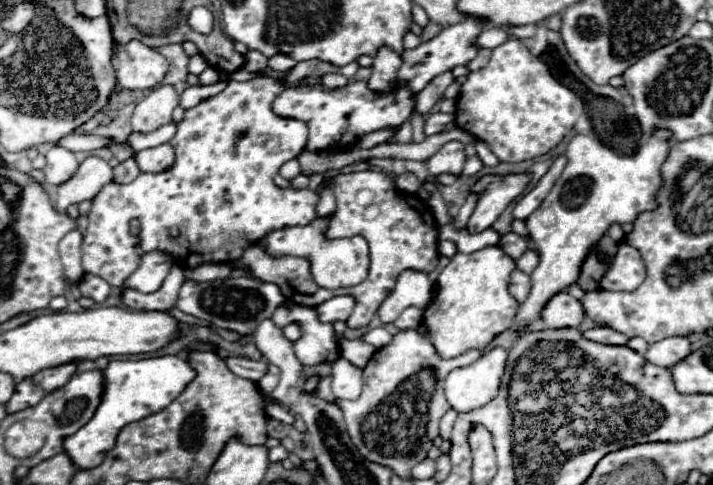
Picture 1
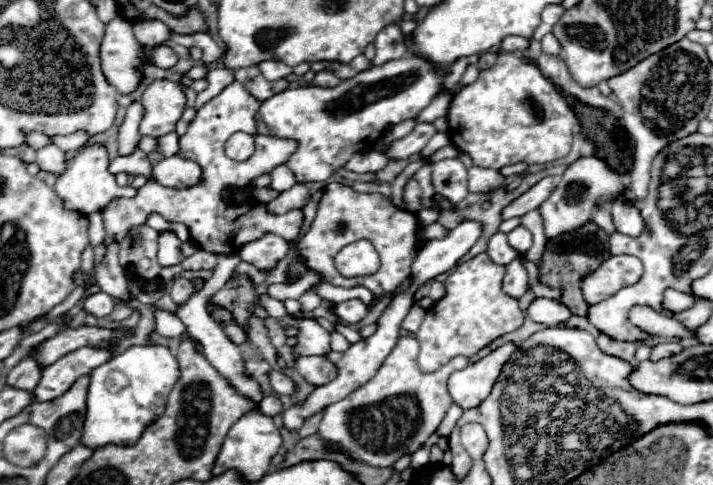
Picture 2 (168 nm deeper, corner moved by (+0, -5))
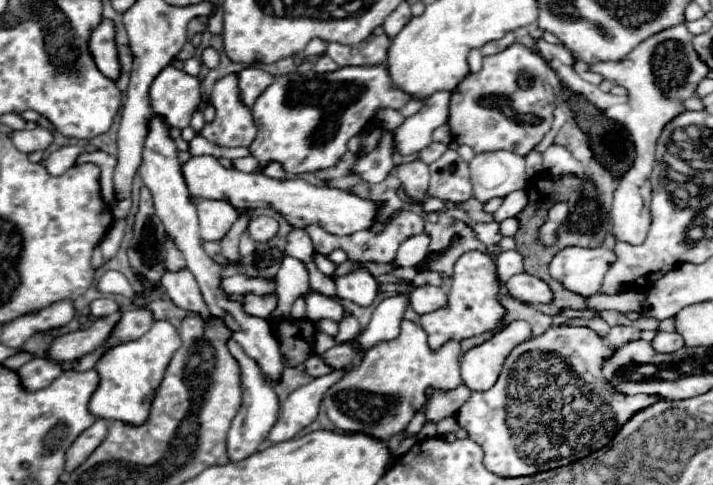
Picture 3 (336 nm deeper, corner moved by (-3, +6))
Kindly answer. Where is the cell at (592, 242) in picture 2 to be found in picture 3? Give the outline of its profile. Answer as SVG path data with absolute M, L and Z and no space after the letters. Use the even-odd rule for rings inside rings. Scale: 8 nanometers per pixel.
M537 173L531 183L529 183L529 189L527 189L527 207L517 215L517 221L519 221L519 229L515 233L515 245L517 245L517 251L523 255L525 259L525 271L529 275L535 275L539 277L541 281L549 283L549 289L553 293L553 305L557 307L573 307L573 309L583 309L587 307L585 303L585 297L577 295L577 293L569 293L563 285L555 283L549 275L547 275L547 263L565 247L569 245L577 245L577 247L599 247L609 231L609 217L607 217L607 211L603 209L601 205L601 199L599 199L599 193L595 191L595 185L591 183L591 179L581 179L581 177L575 177L575 175L561 175L561 177L551 177L547 173ZM555 201L565 201L569 205L569 217L567 221L563 223L561 227L561 233L559 233L559 243L555 247L549 247L545 249L539 241L537 241L537 235L539 235L539 225L543 223L545 215L547 215L547 209L551 209L551 203Z

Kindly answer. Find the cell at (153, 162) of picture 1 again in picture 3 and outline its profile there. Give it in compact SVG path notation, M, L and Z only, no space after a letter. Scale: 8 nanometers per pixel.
M209 155L191 157L189 163L183 165L183 175L191 195L197 199L227 201L235 209L275 209L295 229L319 225L335 235L351 235L363 229L371 229L383 207L383 203L377 203L373 199L363 199L349 191L327 185L317 187L303 179L277 181L263 173L241 173L237 169L225 169L215 157Z

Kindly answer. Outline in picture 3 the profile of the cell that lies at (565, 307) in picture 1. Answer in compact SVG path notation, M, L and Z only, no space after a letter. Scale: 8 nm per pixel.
M519 273L519 275L513 275L507 283L505 283L507 291L511 297L515 299L521 299L523 303L551 303L553 295L551 295L551 289L547 287L545 281L529 275L529 273Z

